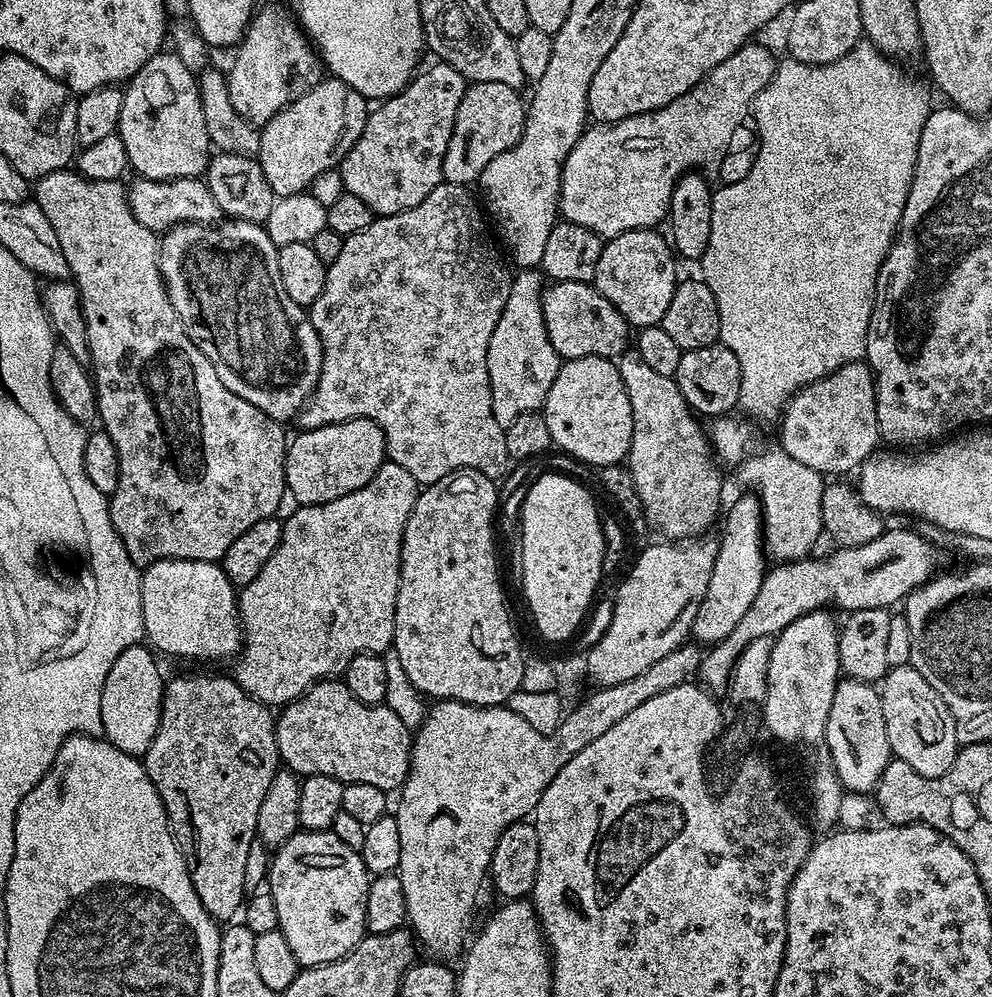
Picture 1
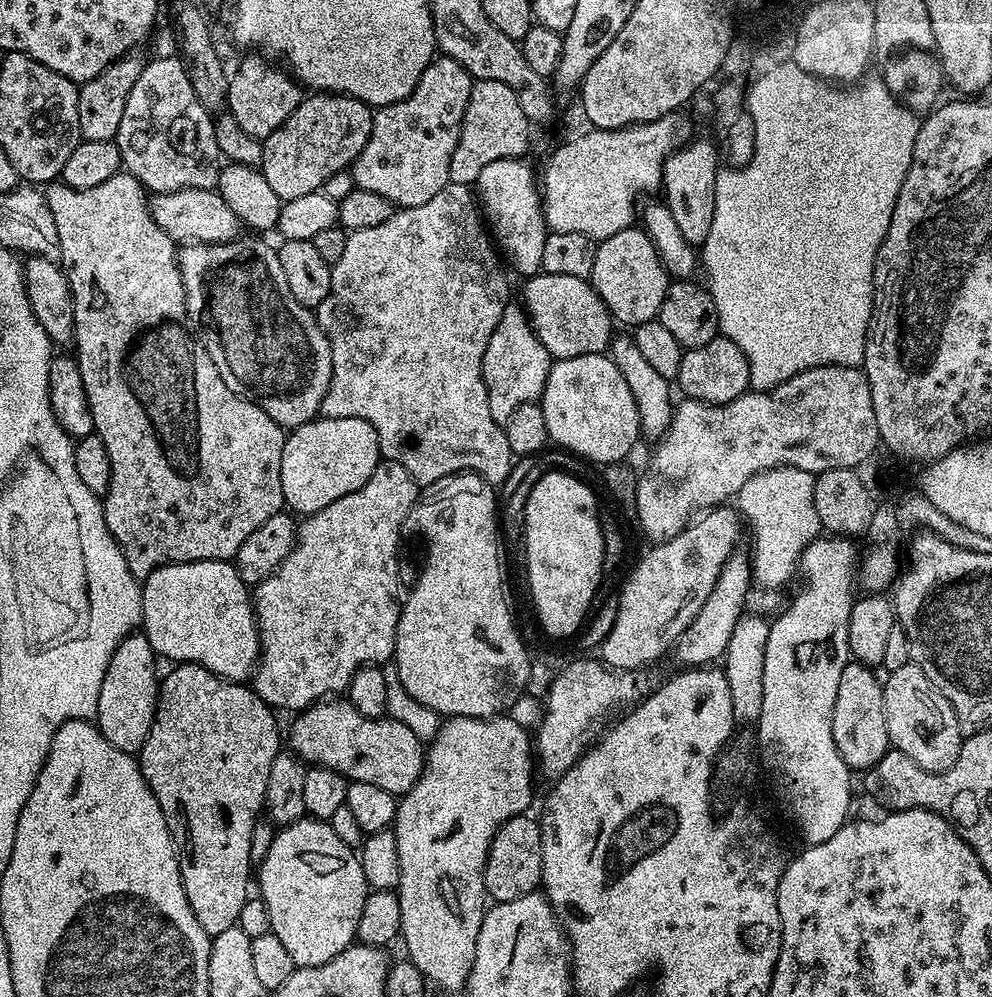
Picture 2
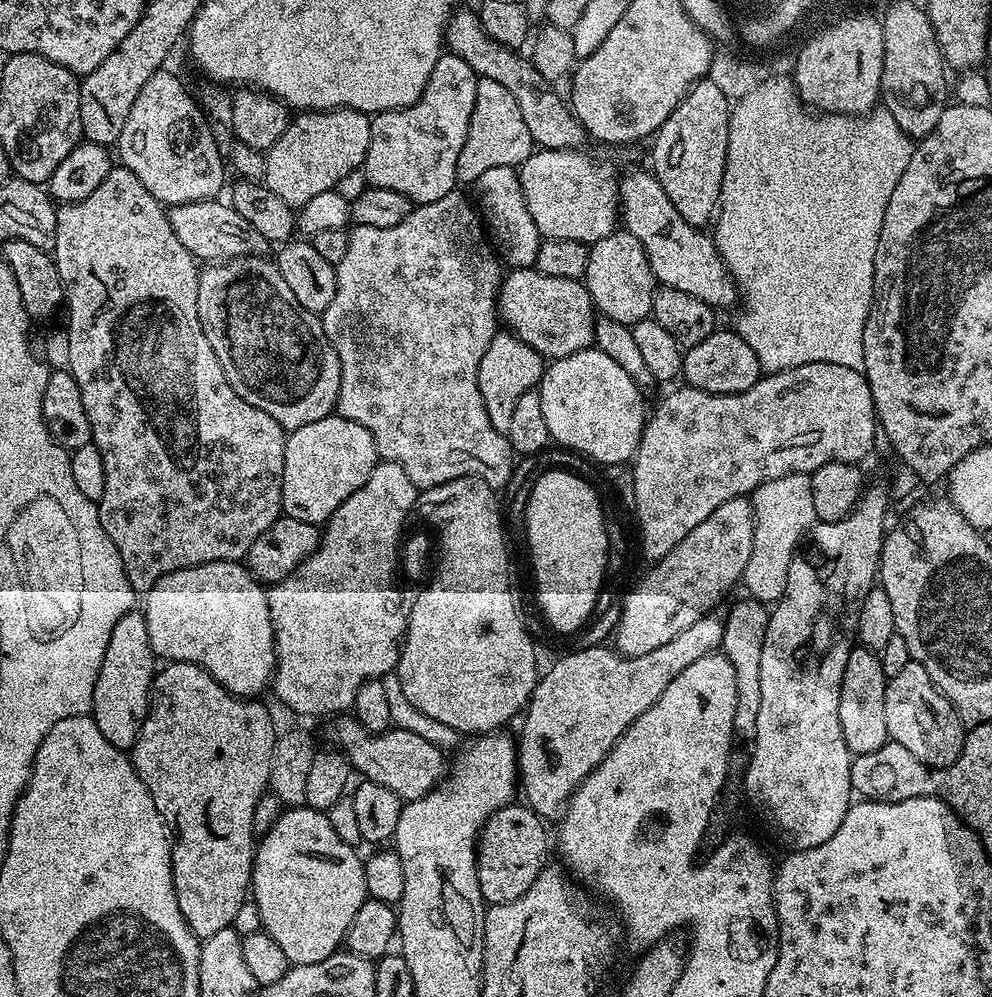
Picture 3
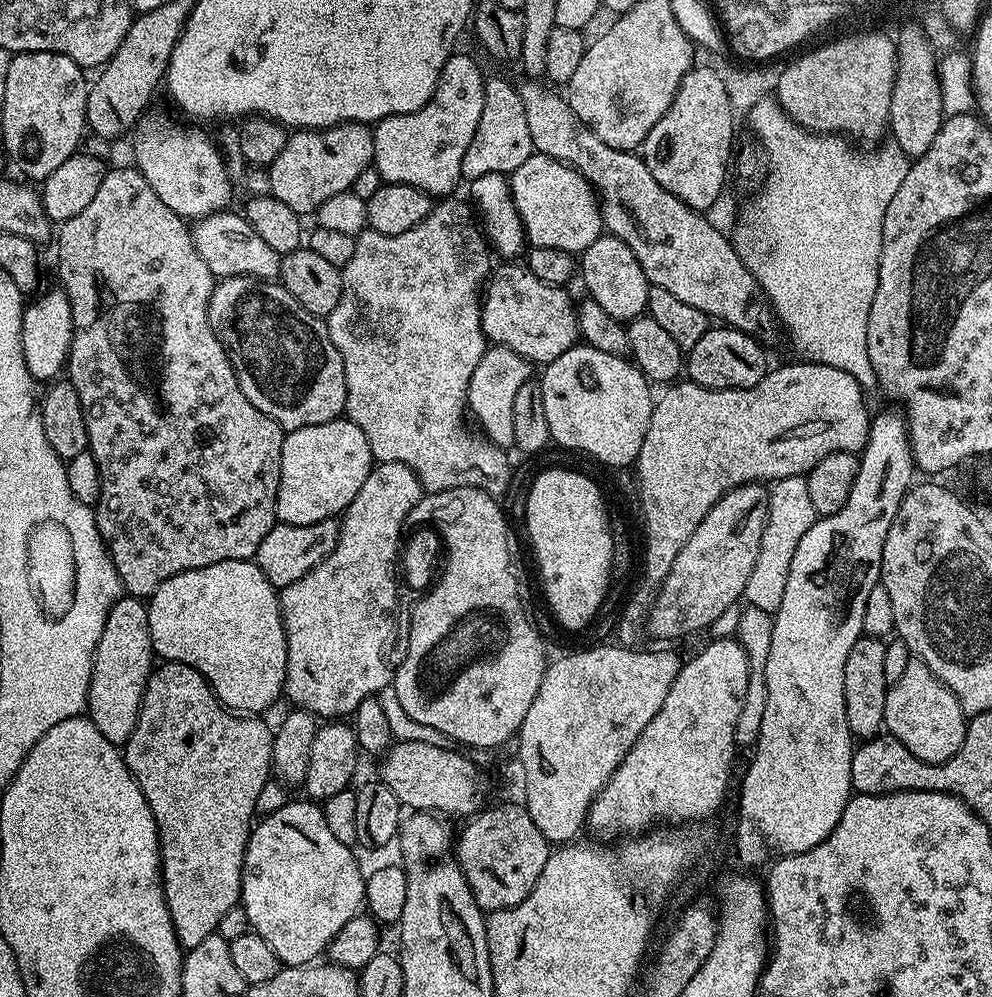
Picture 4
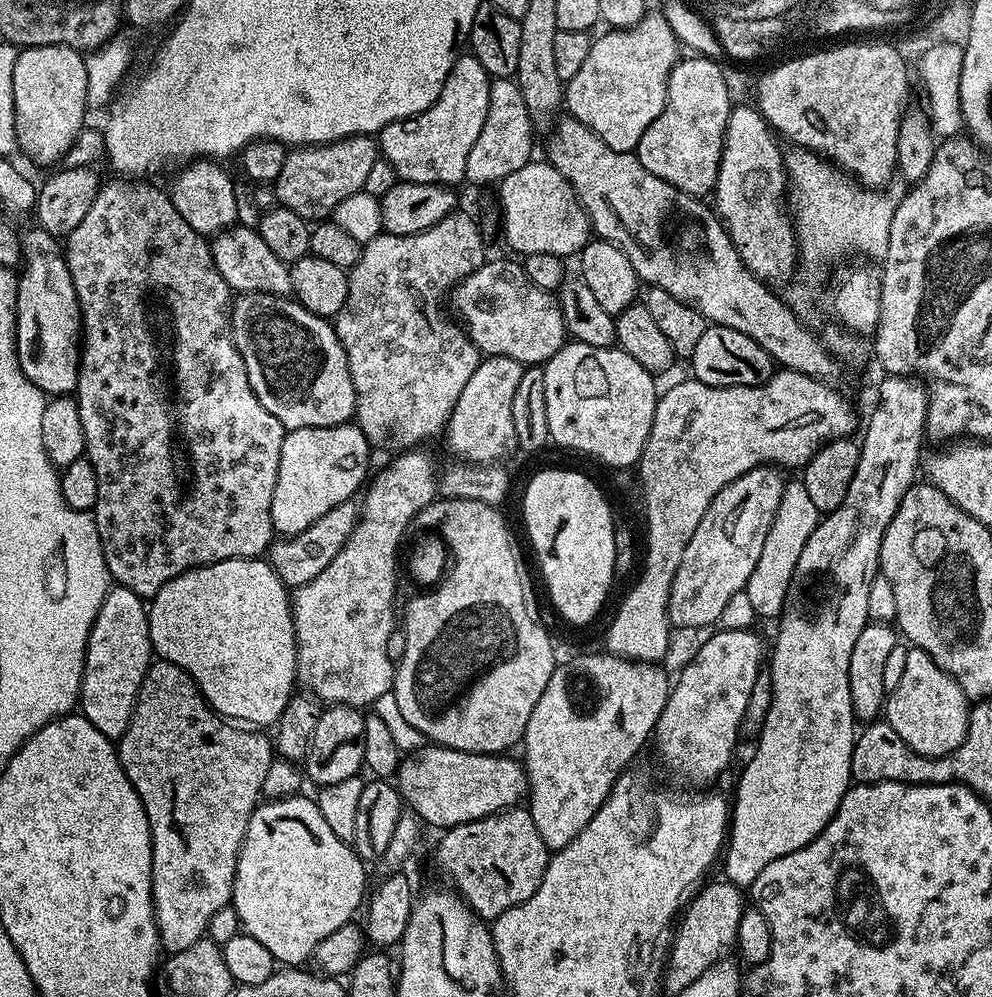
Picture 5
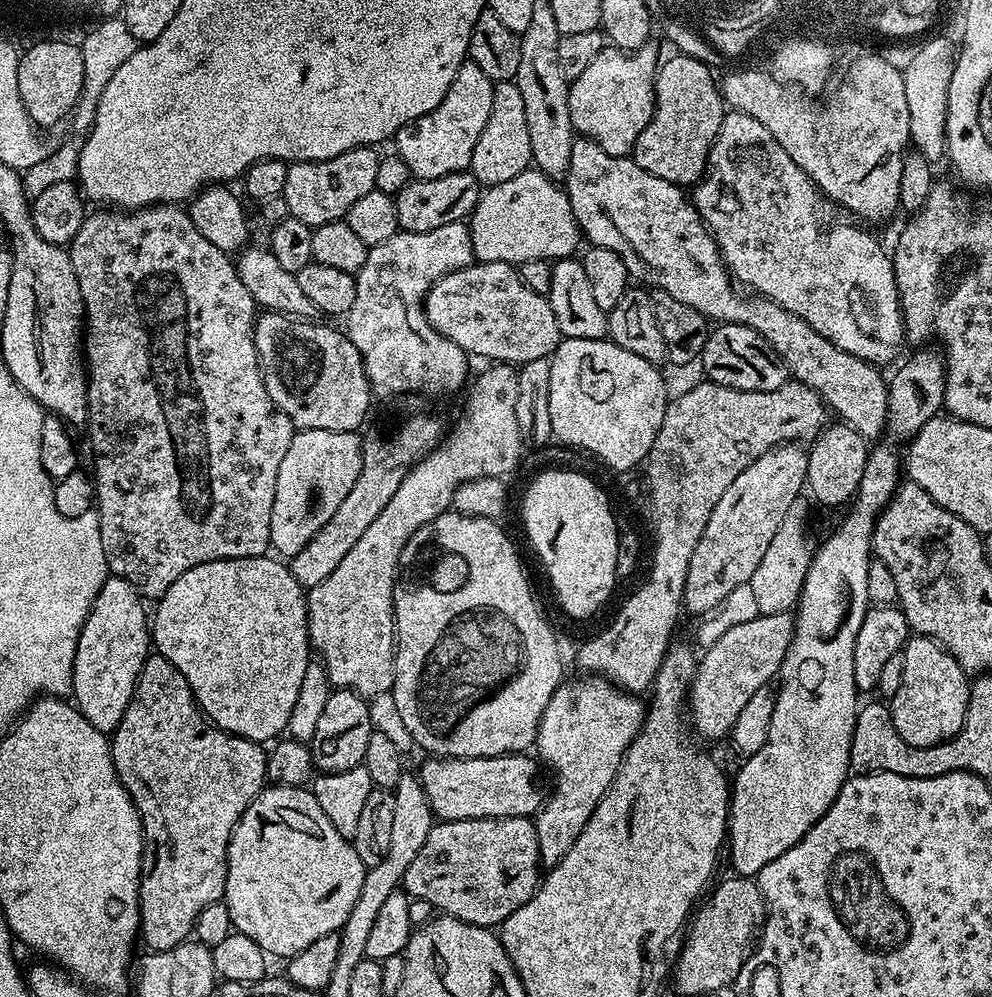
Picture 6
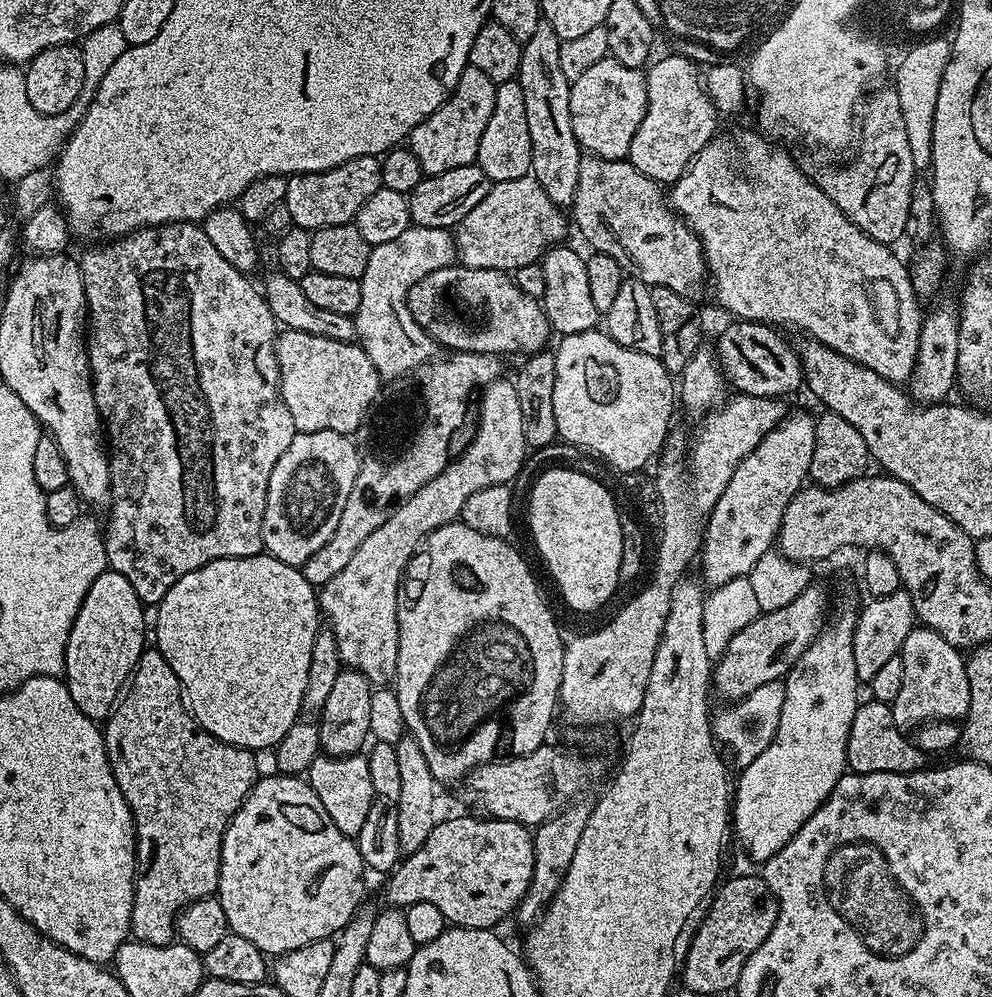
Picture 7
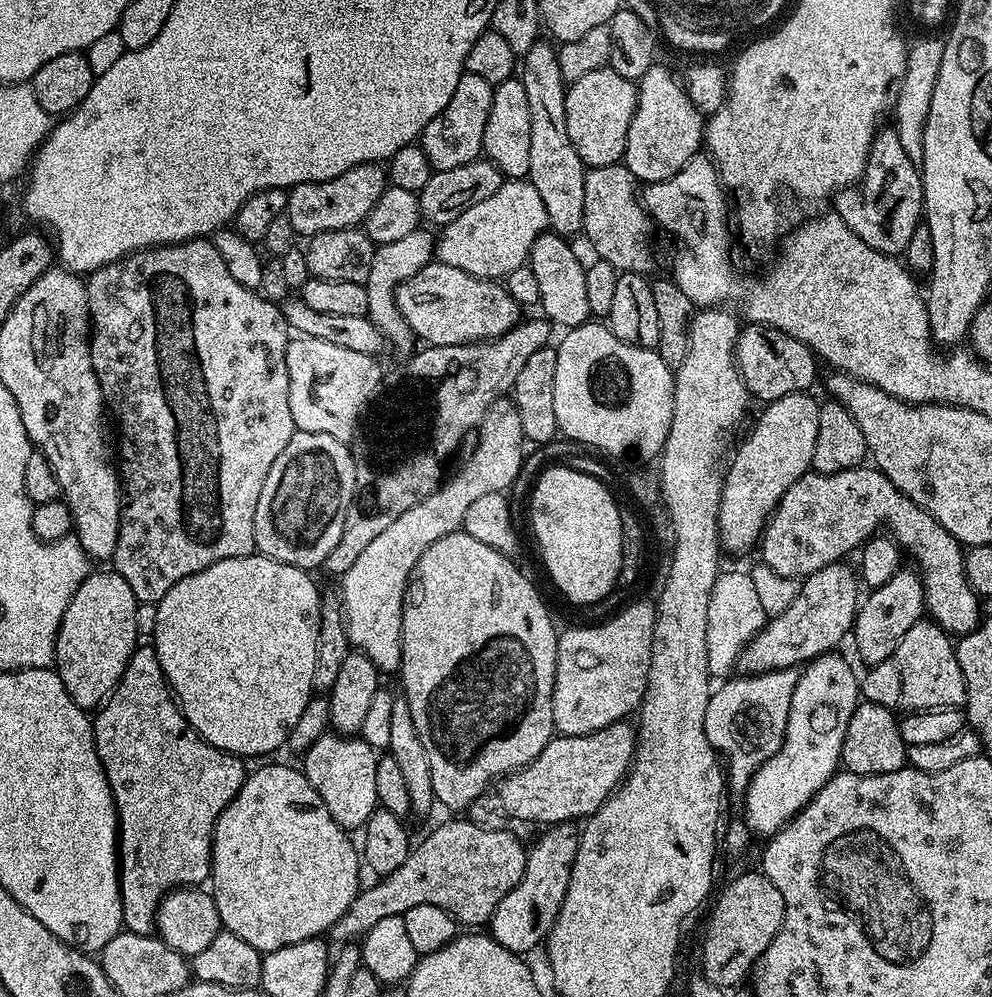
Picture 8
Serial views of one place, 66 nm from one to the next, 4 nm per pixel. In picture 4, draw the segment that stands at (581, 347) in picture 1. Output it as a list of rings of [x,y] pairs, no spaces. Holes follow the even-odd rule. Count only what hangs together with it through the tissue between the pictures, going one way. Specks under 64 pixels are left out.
[[[504,262],[501,265],[488,277],[480,301],[485,337],[493,345],[522,354],[522,358],[536,366],[554,362],[554,358],[566,354],[566,350],[577,347],[580,331],[576,304],[568,297],[569,289],[534,278],[523,263]]]

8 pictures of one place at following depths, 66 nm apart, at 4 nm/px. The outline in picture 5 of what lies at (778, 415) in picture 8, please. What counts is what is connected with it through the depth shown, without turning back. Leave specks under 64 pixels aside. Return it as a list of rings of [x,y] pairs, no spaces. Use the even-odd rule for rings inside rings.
[[[779,467],[755,468],[726,485],[710,502],[706,514],[702,514],[702,522],[698,522],[698,530],[686,542],[682,563],[670,588],[668,622],[673,629],[715,625],[726,602],[744,591],[750,574],[754,574],[754,566],[758,566],[774,514],[778,514],[785,483],[785,473]]]

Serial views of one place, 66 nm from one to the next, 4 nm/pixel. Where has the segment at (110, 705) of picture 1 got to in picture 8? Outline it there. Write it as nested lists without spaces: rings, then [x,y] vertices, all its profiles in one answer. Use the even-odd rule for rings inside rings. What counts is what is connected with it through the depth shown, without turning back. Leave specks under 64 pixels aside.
[[[115,570],[107,571],[89,571],[82,586],[74,590],[74,598],[70,598],[66,606],[66,614],[56,635],[54,671],[62,678],[62,686],[66,686],[72,701],[85,710],[99,709],[112,695],[138,647],[138,601],[134,590],[130,590],[126,578],[119,576]]]

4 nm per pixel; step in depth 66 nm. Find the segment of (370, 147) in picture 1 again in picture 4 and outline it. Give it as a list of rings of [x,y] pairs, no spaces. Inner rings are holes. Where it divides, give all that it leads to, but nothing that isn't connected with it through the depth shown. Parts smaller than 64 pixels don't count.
[[[457,51],[442,66],[442,74],[426,106],[377,120],[372,128],[372,163],[381,181],[414,186],[433,198],[451,197],[456,183],[462,180],[460,171],[462,158],[466,158],[466,146],[470,146],[478,118],[482,118],[485,79],[475,58]]]

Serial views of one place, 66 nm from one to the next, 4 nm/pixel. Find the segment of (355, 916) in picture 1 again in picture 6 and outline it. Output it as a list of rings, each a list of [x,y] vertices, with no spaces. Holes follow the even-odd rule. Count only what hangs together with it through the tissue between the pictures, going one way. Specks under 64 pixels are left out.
[[[274,784],[256,795],[234,826],[222,903],[230,910],[235,931],[254,938],[269,957],[291,958],[306,950],[310,942],[318,942],[318,938],[326,938],[331,932],[339,933],[346,918],[350,918],[350,910],[354,910],[354,902],[358,902],[358,894],[362,894],[365,871],[355,843],[334,830],[330,818],[322,814],[318,798],[307,787]]]

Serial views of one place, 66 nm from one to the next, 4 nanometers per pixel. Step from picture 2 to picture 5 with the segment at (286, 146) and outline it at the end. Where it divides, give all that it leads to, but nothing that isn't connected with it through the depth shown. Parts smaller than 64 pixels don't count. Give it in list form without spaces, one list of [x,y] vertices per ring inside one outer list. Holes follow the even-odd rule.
[[[351,136],[333,144],[293,147],[286,162],[282,162],[282,174],[274,181],[275,199],[304,220],[327,221],[338,202],[364,191],[366,178],[377,158],[378,144],[372,136]]]

